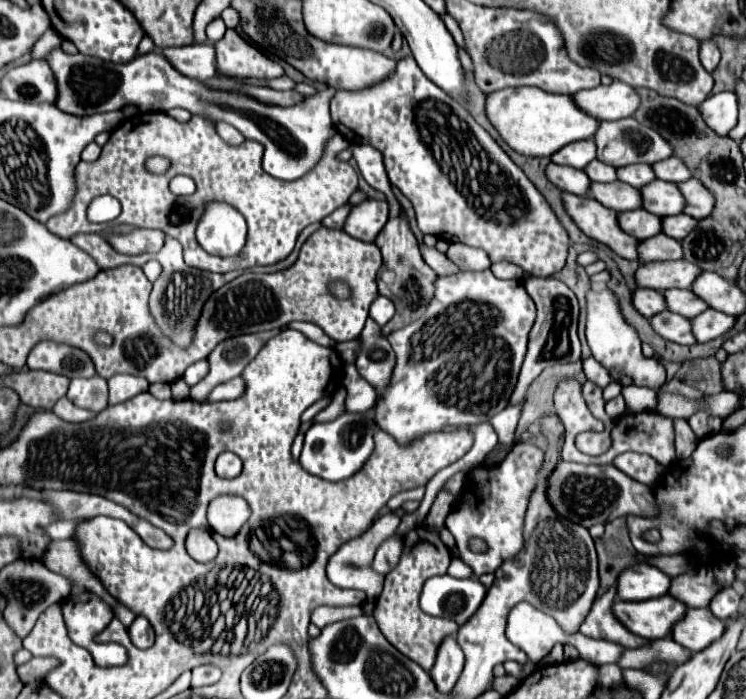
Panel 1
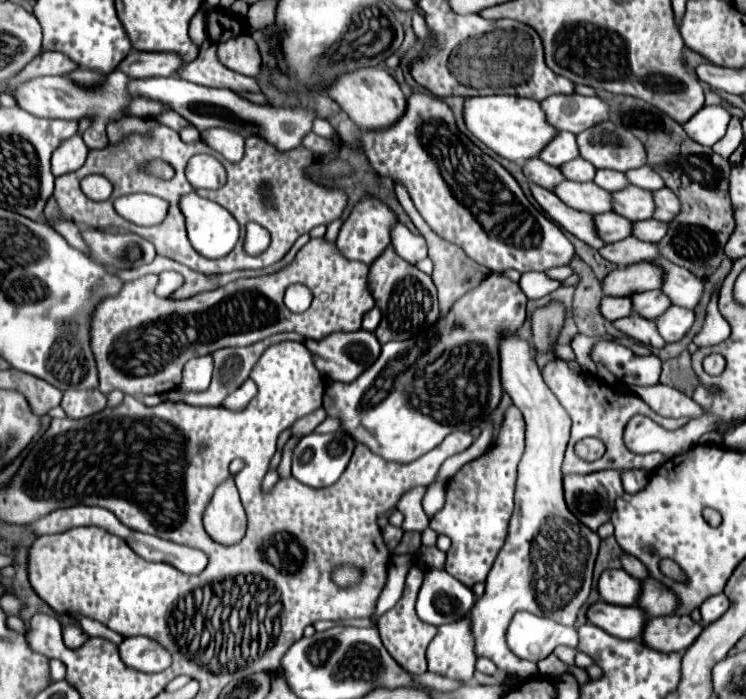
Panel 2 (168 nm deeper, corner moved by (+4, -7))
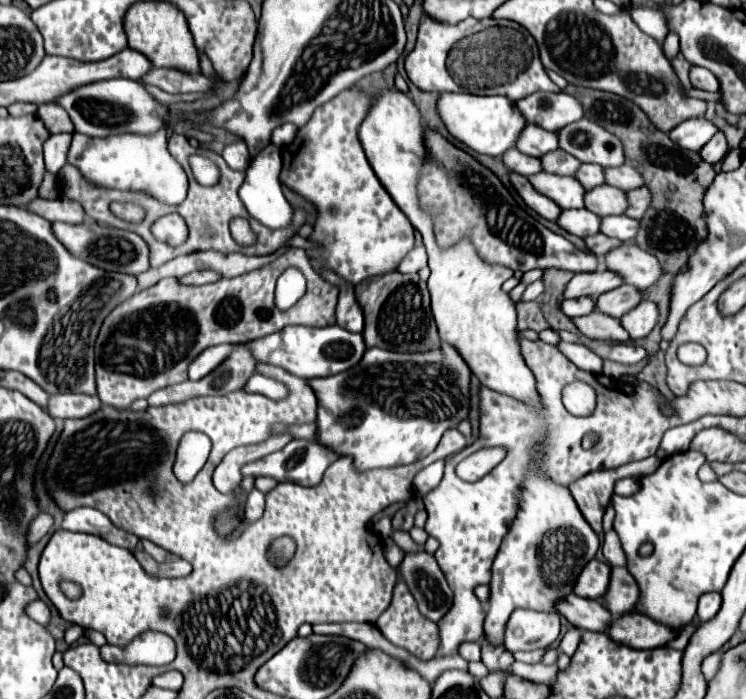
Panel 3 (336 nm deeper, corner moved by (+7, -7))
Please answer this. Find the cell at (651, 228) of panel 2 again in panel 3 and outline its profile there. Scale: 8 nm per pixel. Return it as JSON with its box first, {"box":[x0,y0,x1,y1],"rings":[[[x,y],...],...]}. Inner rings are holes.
{"box":[600,216,638,242],"rings":[[[604,216],[600,220],[600,232],[610,238],[628,242],[628,240],[634,240],[638,232],[638,222],[628,216],[608,216],[608,218]]]}

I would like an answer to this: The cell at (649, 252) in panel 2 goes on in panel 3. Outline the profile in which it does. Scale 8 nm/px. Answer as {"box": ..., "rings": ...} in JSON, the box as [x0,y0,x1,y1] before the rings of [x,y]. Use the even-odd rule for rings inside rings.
{"box":[584,234,622,256],"rings":[[[596,234],[596,236],[584,238],[584,244],[586,244],[586,248],[588,248],[590,252],[594,252],[594,254],[598,254],[598,256],[604,256],[608,250],[620,246],[622,242],[620,242],[620,240],[614,240],[614,238],[608,238],[608,236],[604,236],[604,234]]]}

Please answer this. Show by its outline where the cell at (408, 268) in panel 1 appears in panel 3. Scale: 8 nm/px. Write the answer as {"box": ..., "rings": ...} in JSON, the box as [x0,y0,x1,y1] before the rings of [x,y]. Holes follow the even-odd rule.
{"box":[356,272,440,352],"rings":[[[392,272],[380,278],[360,282],[356,288],[356,302],[364,312],[364,344],[366,348],[384,348],[392,352],[428,352],[440,348],[438,330],[430,310],[430,294],[426,282],[418,276],[404,276]]]}

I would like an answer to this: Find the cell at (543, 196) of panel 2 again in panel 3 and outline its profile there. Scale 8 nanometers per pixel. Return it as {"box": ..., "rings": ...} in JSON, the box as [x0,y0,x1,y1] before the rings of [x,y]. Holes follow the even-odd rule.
{"box":[508,172,562,222],"rings":[[[510,172],[508,176],[510,176],[512,186],[516,188],[516,192],[520,194],[520,198],[524,200],[524,204],[526,204],[528,208],[532,208],[536,214],[540,214],[542,218],[552,220],[552,222],[560,216],[562,210],[560,210],[550,198],[538,194],[538,192],[532,188],[532,184],[528,182],[528,178],[524,178],[524,176],[516,174],[516,172]]]}

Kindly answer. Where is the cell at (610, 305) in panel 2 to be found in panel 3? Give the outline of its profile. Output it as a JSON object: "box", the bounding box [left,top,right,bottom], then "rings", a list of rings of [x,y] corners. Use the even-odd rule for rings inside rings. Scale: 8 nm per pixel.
{"box":[560,298,594,316],"rings":[[[574,298],[574,300],[562,300],[560,304],[562,312],[566,316],[584,316],[584,314],[590,314],[594,312],[594,300],[590,298]]]}

